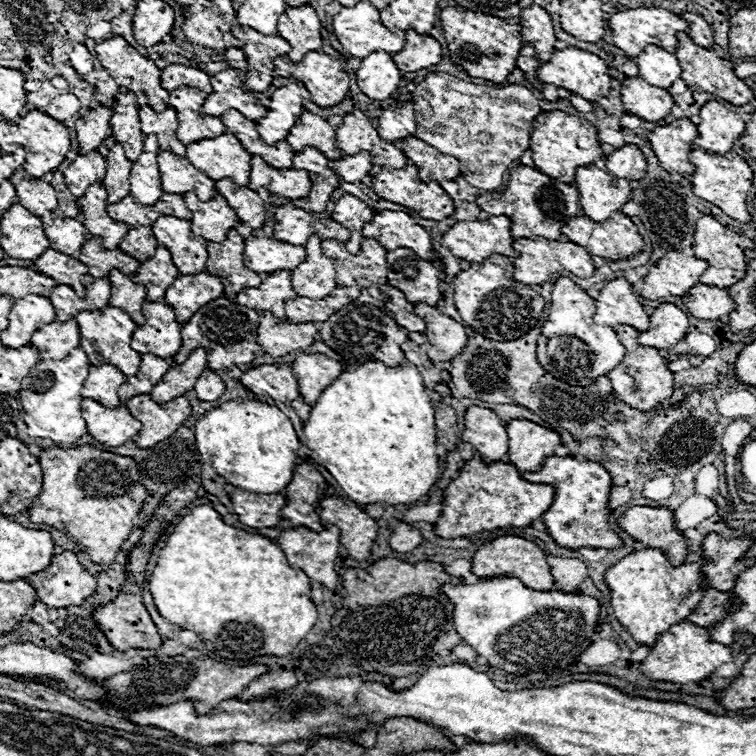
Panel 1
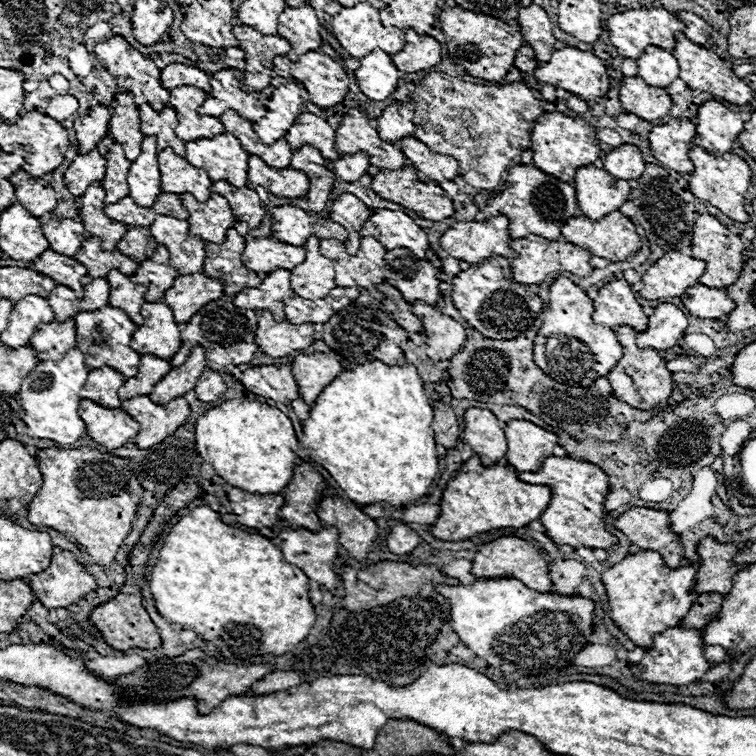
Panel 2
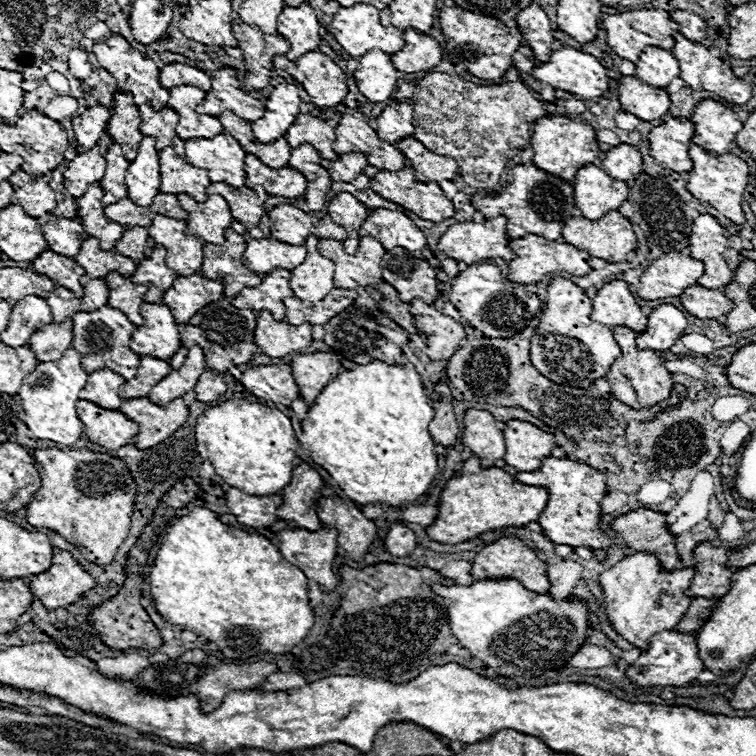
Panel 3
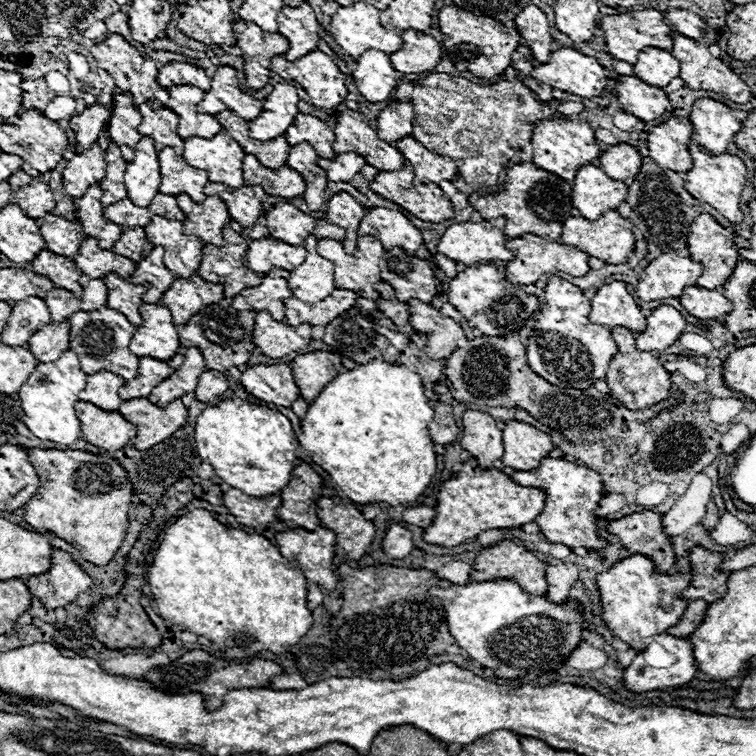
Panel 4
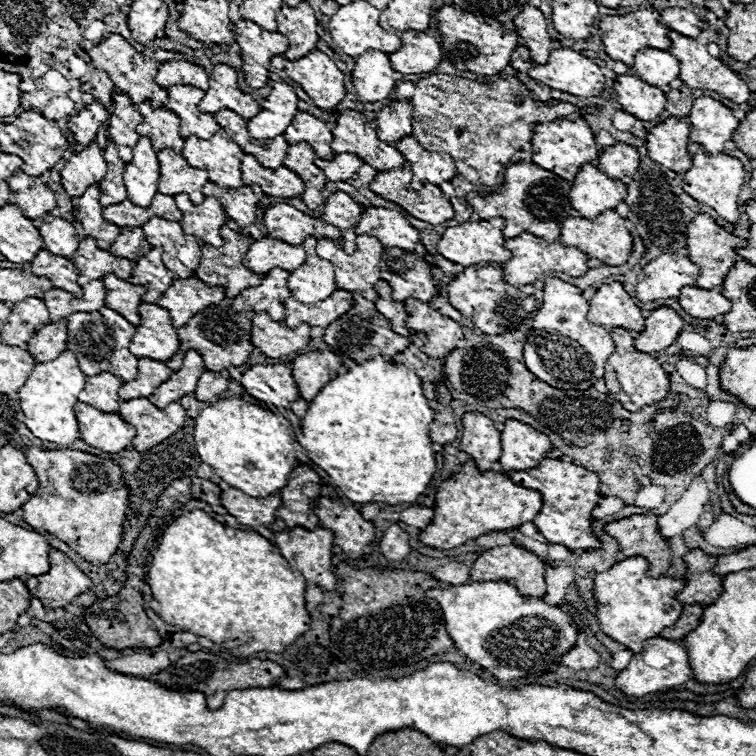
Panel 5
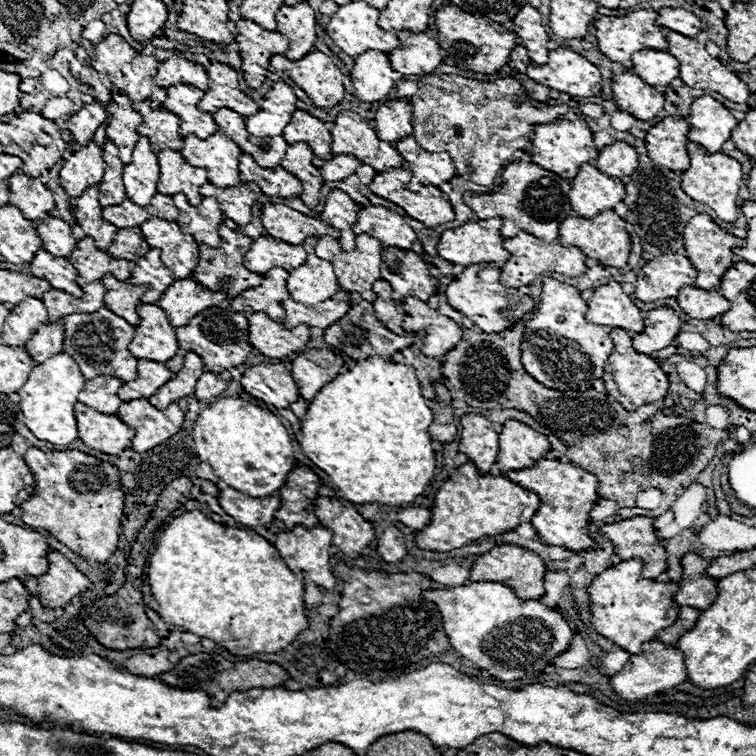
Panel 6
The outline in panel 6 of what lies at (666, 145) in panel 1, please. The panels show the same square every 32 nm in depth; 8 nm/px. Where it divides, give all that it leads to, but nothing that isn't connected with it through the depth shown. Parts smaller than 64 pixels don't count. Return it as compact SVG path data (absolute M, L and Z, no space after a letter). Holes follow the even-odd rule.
M668 116L648 130L644 142L648 156L672 172L684 172L690 166L690 156L686 150L690 124L684 118Z

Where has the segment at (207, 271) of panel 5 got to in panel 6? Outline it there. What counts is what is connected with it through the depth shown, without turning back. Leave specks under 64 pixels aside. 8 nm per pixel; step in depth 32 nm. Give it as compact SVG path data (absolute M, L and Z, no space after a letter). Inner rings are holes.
M224 224L218 228L218 234L222 238L222 246L220 248L210 248L206 244L200 246L200 260L196 264L196 268L192 270L192 278L198 280L200 284L204 284L206 288L212 288L212 290L222 290L228 298L234 298L234 296L240 296L240 292L244 292L246 288L254 288L254 286L260 286L262 284L262 276L260 274L254 274L250 272L248 268L244 268L242 260L252 244L252 238L236 232L236 230L230 230L226 228Z

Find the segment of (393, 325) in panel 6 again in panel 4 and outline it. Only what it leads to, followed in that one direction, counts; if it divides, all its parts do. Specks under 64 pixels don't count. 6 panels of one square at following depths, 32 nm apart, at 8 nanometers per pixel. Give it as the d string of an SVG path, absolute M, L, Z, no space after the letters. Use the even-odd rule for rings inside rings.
M380 298L378 300L378 308L404 332L404 334L414 334L416 330L410 326L410 314L408 314L408 304L404 302L398 302L396 298L392 300L384 300Z

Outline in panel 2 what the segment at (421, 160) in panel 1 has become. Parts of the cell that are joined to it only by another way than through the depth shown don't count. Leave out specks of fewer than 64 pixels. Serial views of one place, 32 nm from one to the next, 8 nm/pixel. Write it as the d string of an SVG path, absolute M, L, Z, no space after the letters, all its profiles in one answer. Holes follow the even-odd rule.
M414 136L402 138L394 144L404 152L404 156L408 156L408 160L412 160L412 166L416 168L420 180L442 182L442 180L454 180L460 174L456 158L430 150L424 142L416 140Z

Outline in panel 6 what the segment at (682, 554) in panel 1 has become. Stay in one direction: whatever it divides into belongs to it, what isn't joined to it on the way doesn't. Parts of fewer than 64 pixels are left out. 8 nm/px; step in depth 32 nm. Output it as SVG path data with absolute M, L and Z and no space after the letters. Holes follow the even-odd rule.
M632 516L632 518L620 520L620 522L602 526L602 532L604 532L604 536L608 536L614 542L616 554L622 560L628 560L628 558L642 558L644 560L644 572L642 572L644 578L658 578L662 572L666 572L668 554L666 554L666 548L662 544L662 540L656 536L654 518L650 518L650 516Z

